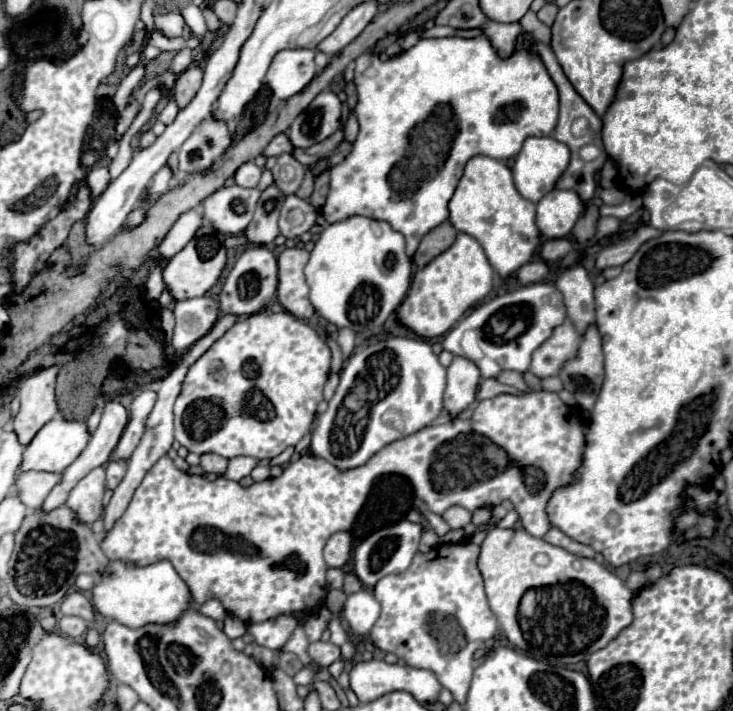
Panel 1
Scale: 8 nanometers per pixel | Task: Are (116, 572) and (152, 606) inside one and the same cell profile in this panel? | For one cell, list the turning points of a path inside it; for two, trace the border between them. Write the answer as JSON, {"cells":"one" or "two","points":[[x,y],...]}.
{"cells":"one","points":[[134,588]]}

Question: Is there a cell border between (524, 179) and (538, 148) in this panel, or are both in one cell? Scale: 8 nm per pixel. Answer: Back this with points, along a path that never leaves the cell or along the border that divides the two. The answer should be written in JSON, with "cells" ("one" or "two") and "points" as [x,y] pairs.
{"cells":"one","points":[[529,164]]}

